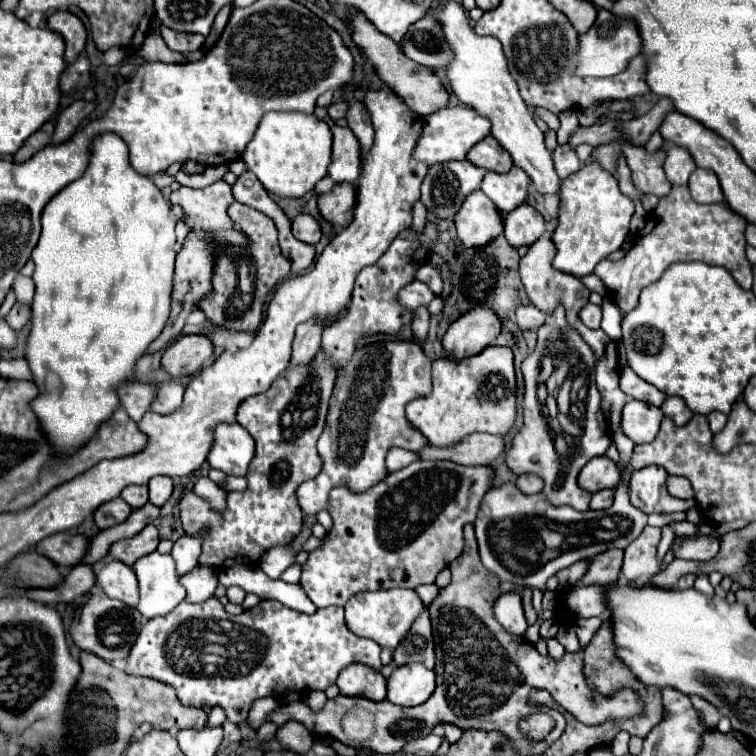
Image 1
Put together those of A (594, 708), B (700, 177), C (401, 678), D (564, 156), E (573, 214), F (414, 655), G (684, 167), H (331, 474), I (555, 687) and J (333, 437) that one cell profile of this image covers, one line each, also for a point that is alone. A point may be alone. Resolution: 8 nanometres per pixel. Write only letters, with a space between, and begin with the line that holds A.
A I
B
C
D
E
F
G
H J

